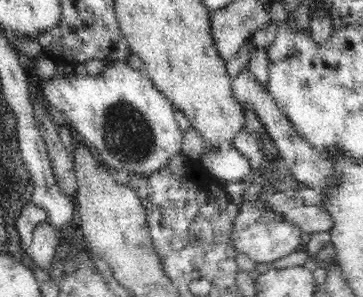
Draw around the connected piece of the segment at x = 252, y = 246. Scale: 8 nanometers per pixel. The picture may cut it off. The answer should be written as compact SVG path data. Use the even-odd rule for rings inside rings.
M258 199L240 205L240 215L238 215L238 219L236 219L236 229L234 229L234 233L232 233L232 242L236 244L237 252L246 254L254 262L271 264L284 257L289 257L290 255L295 254L296 251L302 249L305 240L306 236L300 230L300 227L286 220L286 216L284 216L282 212L270 208L270 204L266 204L266 202L262 202Z

